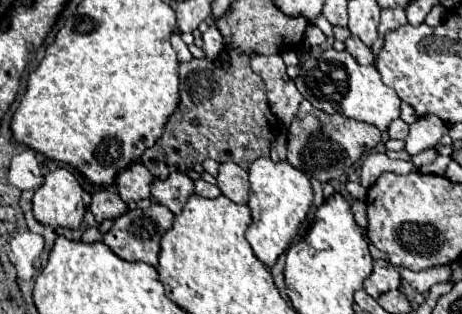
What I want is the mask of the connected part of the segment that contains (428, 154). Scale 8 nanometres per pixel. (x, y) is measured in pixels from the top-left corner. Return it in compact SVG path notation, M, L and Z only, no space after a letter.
M425 149L425 151L421 151L419 155L415 155L411 161L413 161L417 167L421 167L421 165L429 165L429 163L433 163L437 157L439 157L439 153L437 153L435 149Z

